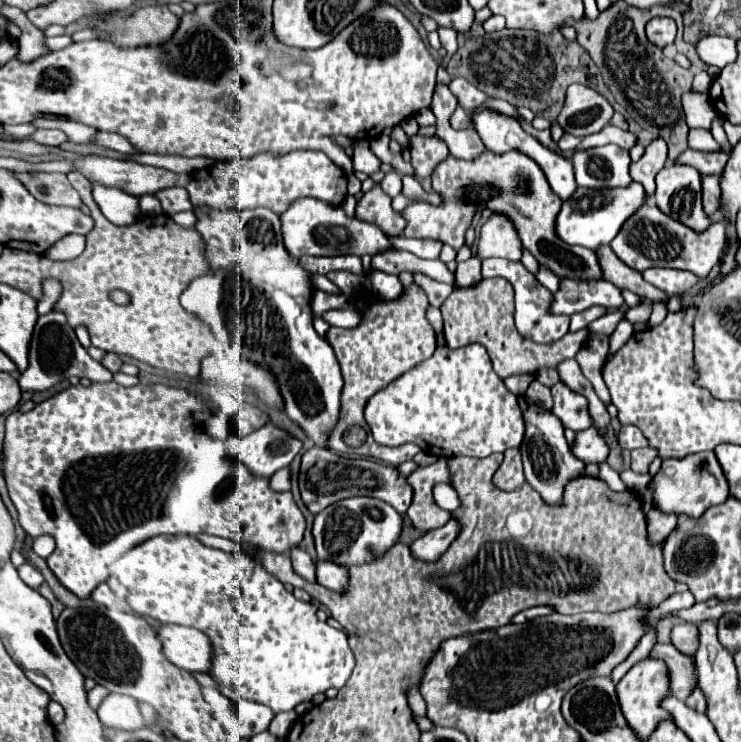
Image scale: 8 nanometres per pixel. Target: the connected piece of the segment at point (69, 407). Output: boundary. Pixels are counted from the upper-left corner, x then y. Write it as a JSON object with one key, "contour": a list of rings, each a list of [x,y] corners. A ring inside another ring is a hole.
{"contour":[[[231,337],[231,349],[220,347],[216,351],[217,346],[215,338],[209,355],[201,359],[200,375],[197,378],[174,374],[180,382],[186,382],[185,387],[121,387],[115,381],[91,383],[89,387],[73,385],[35,405],[29,413],[15,411],[7,417],[3,441],[3,473],[9,495],[19,511],[19,523],[31,537],[51,535],[55,539],[57,547],[47,557],[47,565],[57,575],[57,579],[77,597],[89,597],[91,591],[107,579],[105,571],[101,569],[107,561],[111,561],[111,557],[119,557],[127,553],[127,549],[161,533],[211,533],[217,537],[233,539],[237,543],[253,543],[263,551],[283,555],[301,543],[305,533],[305,517],[297,507],[291,491],[271,491],[267,479],[251,477],[251,473],[247,473],[239,461],[229,459],[227,449],[231,449],[231,429],[237,435],[233,419],[245,403],[253,405],[247,401],[253,397],[242,396],[242,387],[238,381],[231,385],[231,362],[236,360],[236,363],[240,363],[242,358],[247,359],[243,341],[239,337]],[[191,439],[199,439],[205,449],[209,445],[211,451],[223,451],[227,455],[219,457],[217,461],[217,479],[203,479],[203,491],[181,491],[177,487],[177,477],[181,473],[179,457],[187,453],[191,455]]]}

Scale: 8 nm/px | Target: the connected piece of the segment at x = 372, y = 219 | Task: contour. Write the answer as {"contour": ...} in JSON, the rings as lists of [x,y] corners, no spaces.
{"contour":[[[377,183],[359,199],[355,217],[381,227],[389,235],[401,235],[405,227],[405,219],[401,217],[401,213],[395,213],[391,209],[391,197],[383,193]]]}

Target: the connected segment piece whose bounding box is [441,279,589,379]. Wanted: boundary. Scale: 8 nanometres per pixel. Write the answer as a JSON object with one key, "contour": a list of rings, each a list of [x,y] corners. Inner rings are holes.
{"contour":[[[479,281],[477,285],[471,285],[467,289],[453,289],[453,293],[447,297],[447,301],[441,305],[443,323],[445,323],[445,341],[447,347],[463,347],[469,343],[481,343],[487,347],[489,357],[493,361],[493,371],[507,379],[511,375],[519,373],[535,373],[541,367],[557,367],[565,359],[573,359],[583,343],[589,339],[589,329],[579,329],[577,333],[567,333],[563,339],[551,343],[551,345],[539,345],[533,341],[527,341],[525,337],[519,337],[519,331],[515,329],[513,321],[513,295],[503,295],[501,289],[497,289],[497,283],[485,283]]]}

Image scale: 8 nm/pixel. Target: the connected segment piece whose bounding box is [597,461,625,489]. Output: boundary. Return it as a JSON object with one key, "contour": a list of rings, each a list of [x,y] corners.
{"contour":[[[603,461],[603,463],[599,463],[597,467],[599,467],[599,477],[601,477],[603,481],[607,481],[607,483],[611,485],[611,489],[625,489],[623,481],[619,479],[619,473],[617,473],[615,469],[611,469],[605,461]]]}

